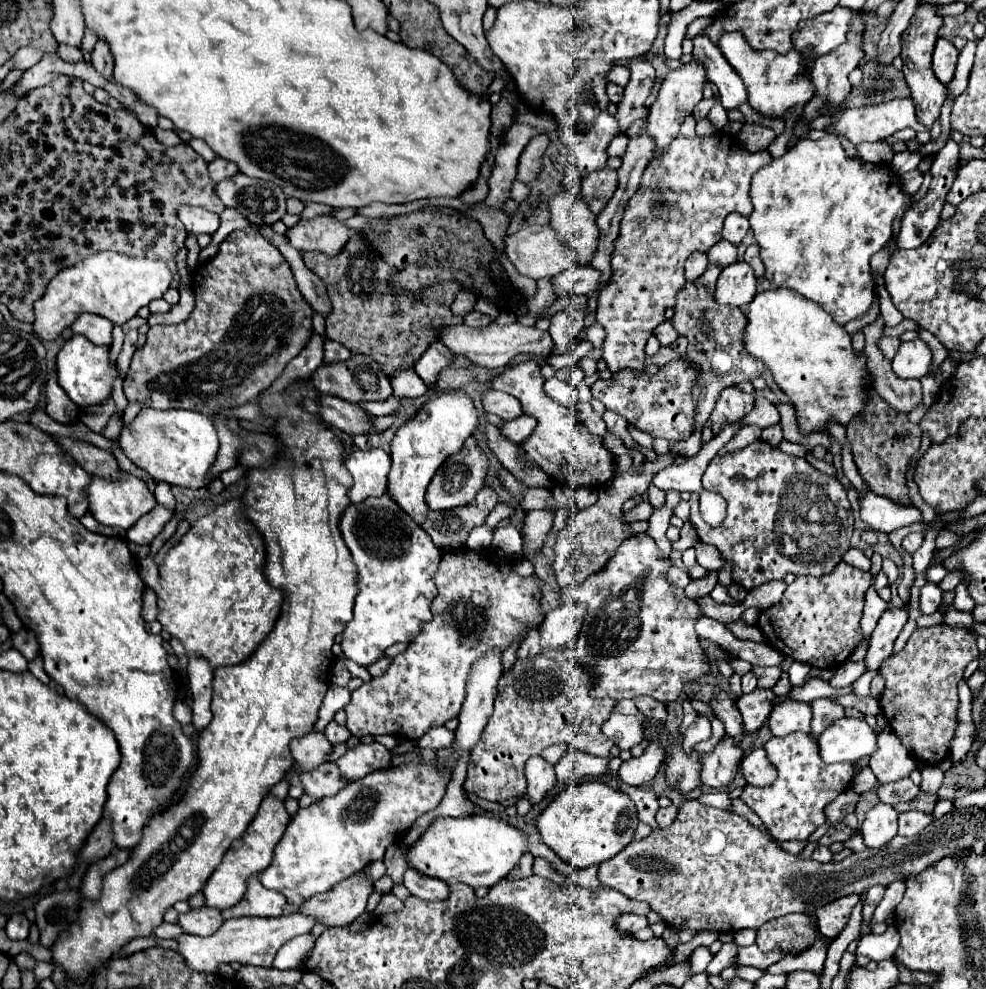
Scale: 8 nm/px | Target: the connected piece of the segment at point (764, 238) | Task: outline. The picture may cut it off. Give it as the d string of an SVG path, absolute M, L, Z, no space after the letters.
M827 135L819 140L799 139L783 157L773 159L759 169L753 175L751 201L753 213L749 215L749 223L761 247L765 277L775 287L795 289L803 297L817 301L833 321L845 325L871 309L875 293L869 259L891 239L891 225L911 209L913 195L903 189L901 179L891 165L849 157L838 138Z

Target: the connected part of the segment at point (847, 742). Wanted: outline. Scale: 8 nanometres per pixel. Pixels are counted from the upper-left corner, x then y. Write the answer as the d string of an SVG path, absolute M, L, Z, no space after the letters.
M843 717L841 721L833 723L833 727L829 727L817 739L817 743L825 763L867 763L877 751L877 733L861 717Z

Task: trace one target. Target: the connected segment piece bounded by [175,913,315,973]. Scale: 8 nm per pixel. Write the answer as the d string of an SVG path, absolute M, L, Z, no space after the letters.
M289 913L281 915L275 919L265 919L265 917L241 917L241 919L227 919L223 925L209 937L199 937L199 935L179 935L177 941L177 953L185 959L187 967L197 971L197 973L219 973L219 967L223 963L233 963L233 961L247 961L243 965L259 965L259 967L271 967L277 951L293 937L309 933L313 929L315 921L309 921L309 917L301 917L299 913Z

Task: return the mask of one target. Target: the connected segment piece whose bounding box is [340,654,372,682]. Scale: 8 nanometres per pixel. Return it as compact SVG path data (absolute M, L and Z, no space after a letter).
M341 654L340 657L343 658L344 666L350 672L352 677L359 677L364 682L370 681L372 679L372 676L365 667L359 666L352 660L345 657L344 654Z

